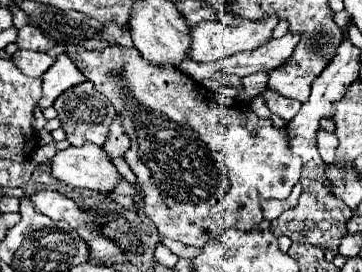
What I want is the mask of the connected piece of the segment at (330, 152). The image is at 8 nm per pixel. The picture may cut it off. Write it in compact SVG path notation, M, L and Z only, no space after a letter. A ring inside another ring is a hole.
M328 131L318 133L318 151L320 151L320 157L326 165L336 163L336 153L334 153L336 147L338 147L338 139L334 133L328 133Z

